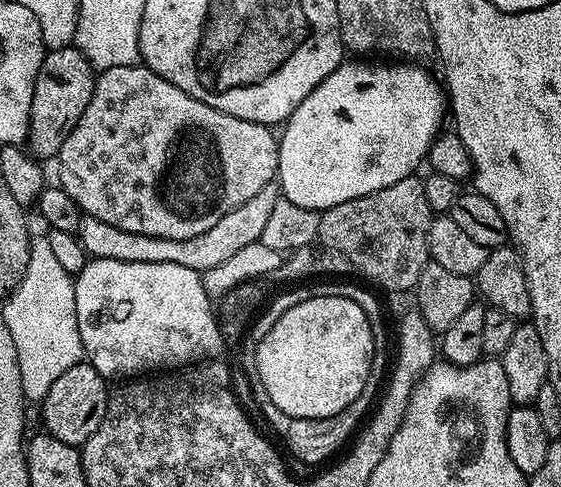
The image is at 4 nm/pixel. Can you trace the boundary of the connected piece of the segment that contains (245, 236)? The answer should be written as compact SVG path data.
M277 182L266 183L266 187L262 187L261 191L258 191L253 198L234 208L229 215L224 215L222 219L210 227L209 231L194 235L193 238L189 239L160 239L158 236L125 231L114 224L105 223L88 214L81 218L78 236L85 253L91 258L118 259L119 262L176 263L178 266L189 267L191 270L203 273L210 267L216 267L227 261L243 247L258 241L279 200L280 192Z

